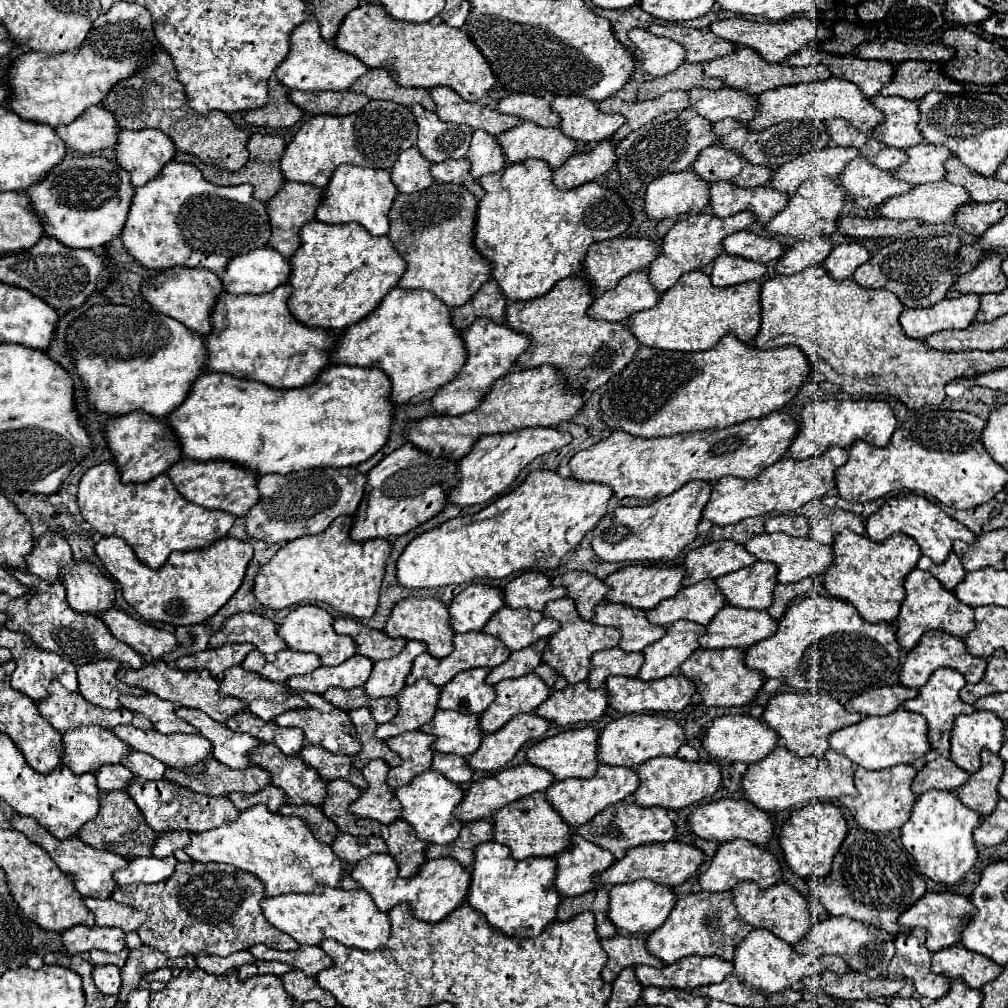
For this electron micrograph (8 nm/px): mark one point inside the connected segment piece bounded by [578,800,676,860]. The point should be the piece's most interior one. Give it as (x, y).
(625, 824)

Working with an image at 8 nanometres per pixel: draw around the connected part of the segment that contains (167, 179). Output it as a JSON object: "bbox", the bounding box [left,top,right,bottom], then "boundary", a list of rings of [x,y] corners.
{"bbox":[122,162,270,274],"boundary":[[[170,162],[160,176],[136,188],[122,240],[146,268],[206,268],[224,274],[232,258],[262,248],[270,240],[266,204],[252,196],[250,184],[218,186],[204,180],[194,164]]]}

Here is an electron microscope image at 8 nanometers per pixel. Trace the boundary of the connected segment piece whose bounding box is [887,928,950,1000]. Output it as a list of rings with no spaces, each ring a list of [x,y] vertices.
[[[912,928],[908,934],[898,934],[894,940],[896,953],[887,969],[887,978],[908,978],[920,996],[936,1000],[948,992],[950,980],[930,972],[930,952],[924,942],[926,930],[922,928]]]

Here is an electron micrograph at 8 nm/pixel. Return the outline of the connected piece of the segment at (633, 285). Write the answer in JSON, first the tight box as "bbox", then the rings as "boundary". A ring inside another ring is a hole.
{"bbox":[588,270,660,322],"boundary":[[[638,270],[624,276],[618,288],[598,296],[590,306],[588,314],[596,320],[622,322],[634,312],[654,308],[658,300],[660,300],[660,292],[648,280],[646,270]]]}

